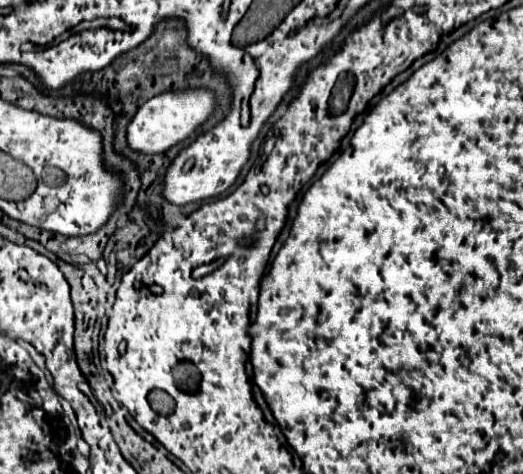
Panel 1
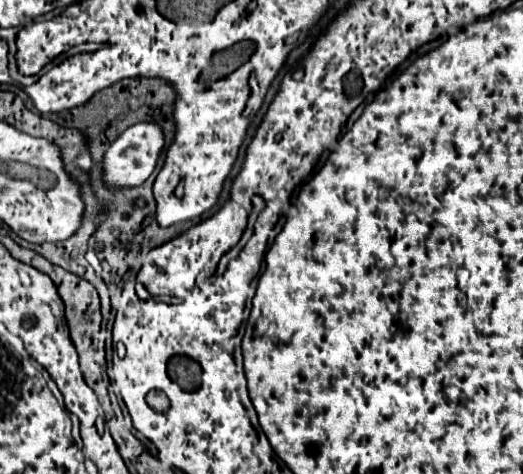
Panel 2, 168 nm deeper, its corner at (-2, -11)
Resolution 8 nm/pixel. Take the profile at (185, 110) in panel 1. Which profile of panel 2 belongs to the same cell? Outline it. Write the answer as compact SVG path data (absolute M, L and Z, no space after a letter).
M137 123L129 127L125 133L121 133L115 143L107 149L103 159L103 171L105 171L105 183L111 187L137 187L141 185L155 169L157 159L163 151L165 137L163 129L157 123Z

